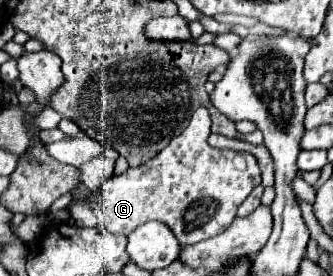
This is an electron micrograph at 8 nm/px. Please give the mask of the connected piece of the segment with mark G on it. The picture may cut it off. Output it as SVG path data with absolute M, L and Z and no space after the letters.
M205 107L197 109L189 127L175 137L157 157L141 167L127 169L121 177L113 175L99 193L89 193L87 199L99 219L99 225L115 235L129 235L141 223L165 223L181 243L195 245L223 233L237 215L237 207L261 183L261 169L251 153L229 149L213 149L207 143L211 119Z

